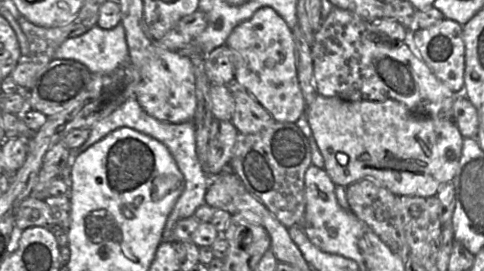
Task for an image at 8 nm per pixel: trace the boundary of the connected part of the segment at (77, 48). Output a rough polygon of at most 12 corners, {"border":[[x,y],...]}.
{"border":[[121,22],[64,41],[54,58],[108,74],[129,60]]}

